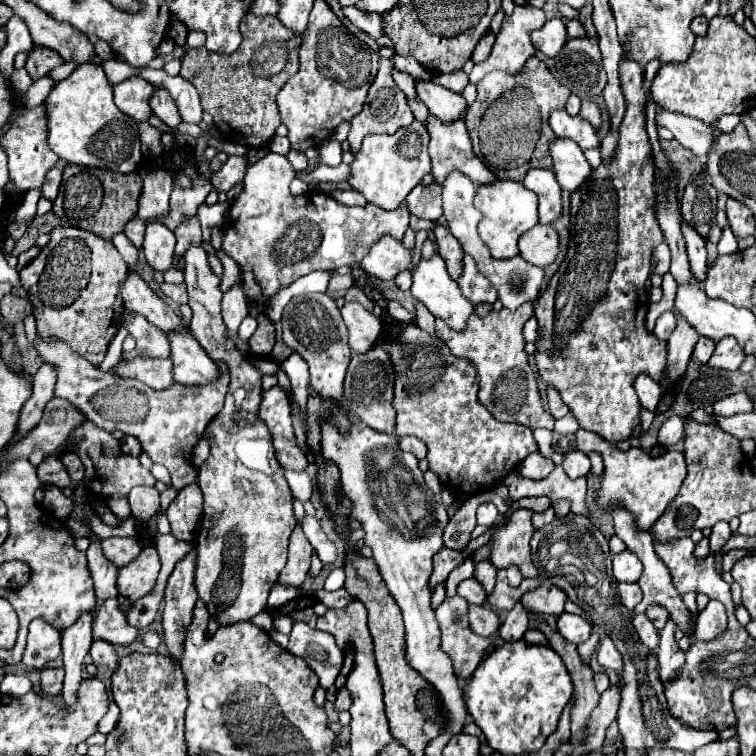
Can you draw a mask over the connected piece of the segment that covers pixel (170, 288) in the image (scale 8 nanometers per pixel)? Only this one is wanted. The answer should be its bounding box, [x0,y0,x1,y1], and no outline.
[161,282,187,304]

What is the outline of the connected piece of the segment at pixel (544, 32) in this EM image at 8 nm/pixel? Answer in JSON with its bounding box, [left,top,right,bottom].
[531,18,567,58]

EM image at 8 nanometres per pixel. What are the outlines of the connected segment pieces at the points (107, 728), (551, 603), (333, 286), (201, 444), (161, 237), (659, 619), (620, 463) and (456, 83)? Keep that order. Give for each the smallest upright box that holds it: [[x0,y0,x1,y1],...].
[[99,702,119,734],[521,584,567,614],[327,274,353,294],[193,438,209,466],[143,222,175,272],[645,604,669,630],[575,430,685,530],[433,70,469,92]]

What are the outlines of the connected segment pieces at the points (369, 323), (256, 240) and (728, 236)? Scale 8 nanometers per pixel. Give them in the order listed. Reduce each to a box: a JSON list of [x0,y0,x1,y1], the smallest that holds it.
[[341,302,383,352],[223,152,409,304],[717,226,737,254]]

